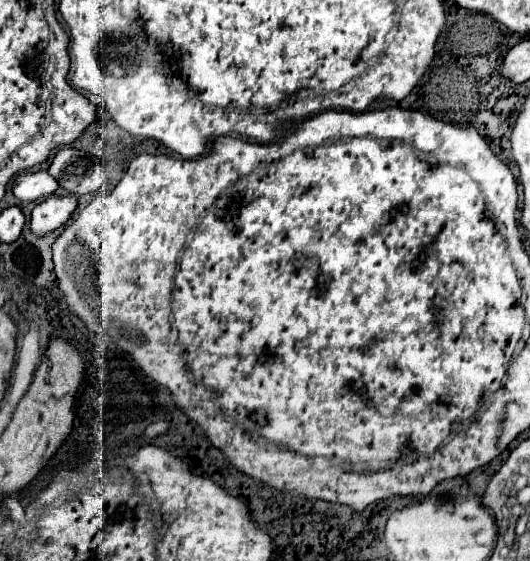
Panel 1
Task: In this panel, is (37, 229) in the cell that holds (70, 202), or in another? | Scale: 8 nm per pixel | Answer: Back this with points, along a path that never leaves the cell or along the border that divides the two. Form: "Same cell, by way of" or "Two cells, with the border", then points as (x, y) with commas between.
Same cell, by way of (41, 226)

